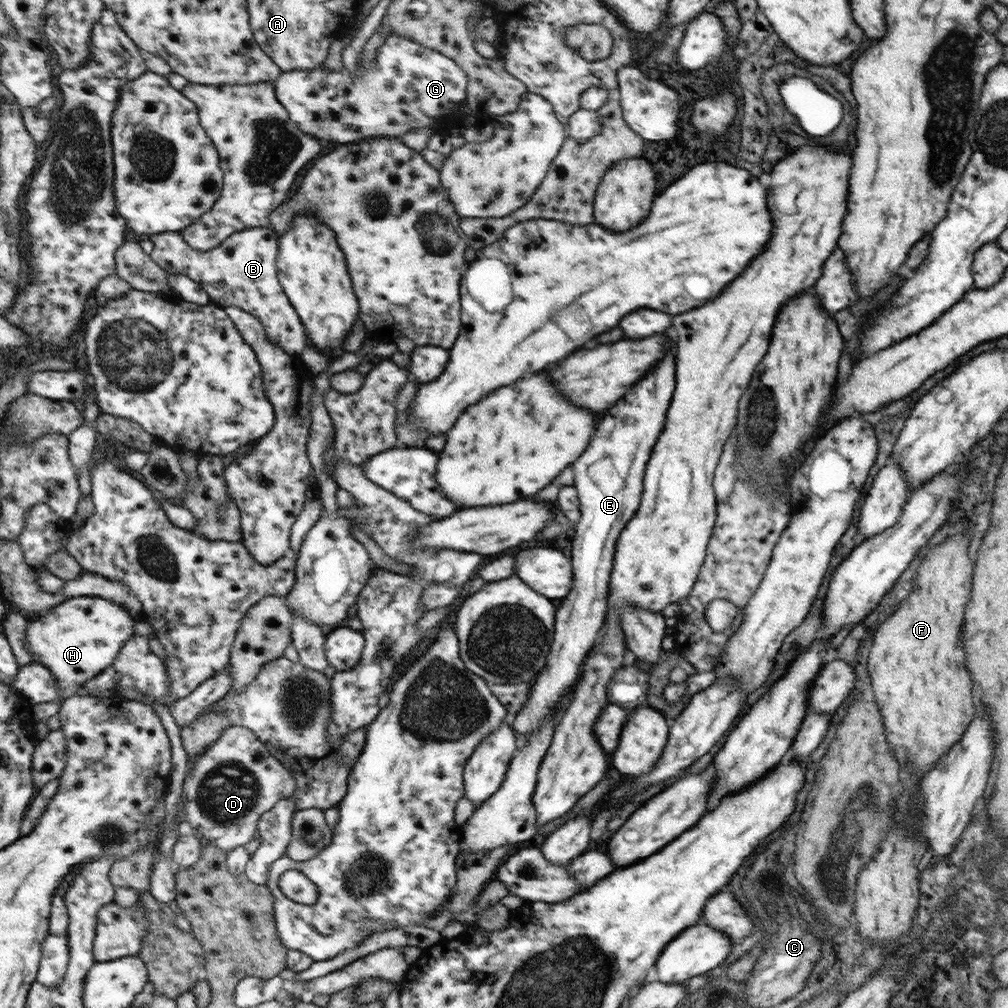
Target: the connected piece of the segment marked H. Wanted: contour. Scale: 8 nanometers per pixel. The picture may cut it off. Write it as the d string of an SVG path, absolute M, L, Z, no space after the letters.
M74 597L67 599L66 602L56 606L54 610L46 614L30 616L26 646L38 663L53 670L61 686L62 701L65 701L68 696L76 695L82 686L86 687L85 684L89 680L104 673L107 668L112 667L117 662L123 648L136 635L137 620L130 609L118 601L108 600L106 597Z

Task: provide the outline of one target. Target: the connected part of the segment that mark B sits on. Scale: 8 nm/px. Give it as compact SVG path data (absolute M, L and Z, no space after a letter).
M273 226L250 228L237 232L211 251L194 248L182 232L166 231L151 235L155 244L152 253L167 271L190 276L213 296L213 303L222 307L240 307L256 315L265 325L270 336L288 352L302 358L305 348L312 344L308 328L294 306L281 281L281 235Z

